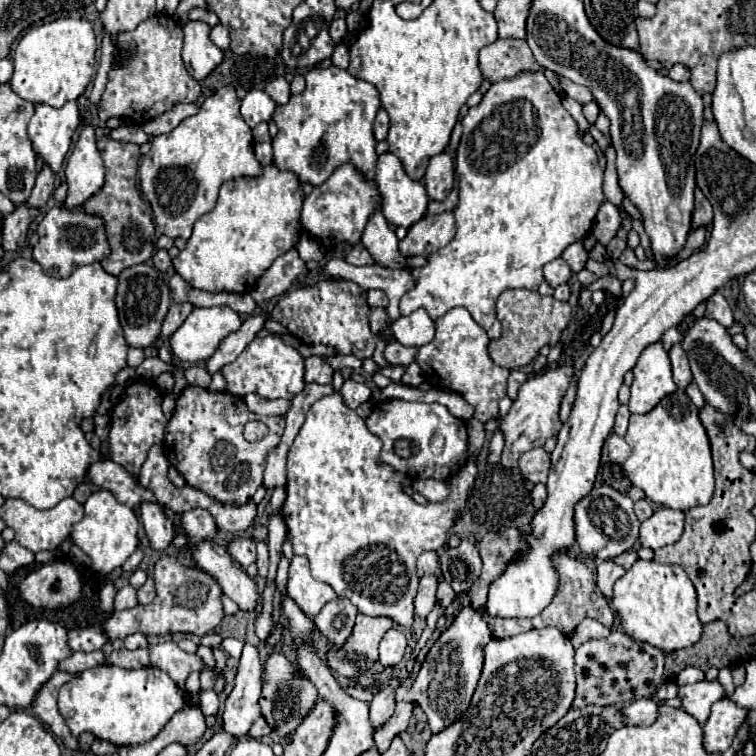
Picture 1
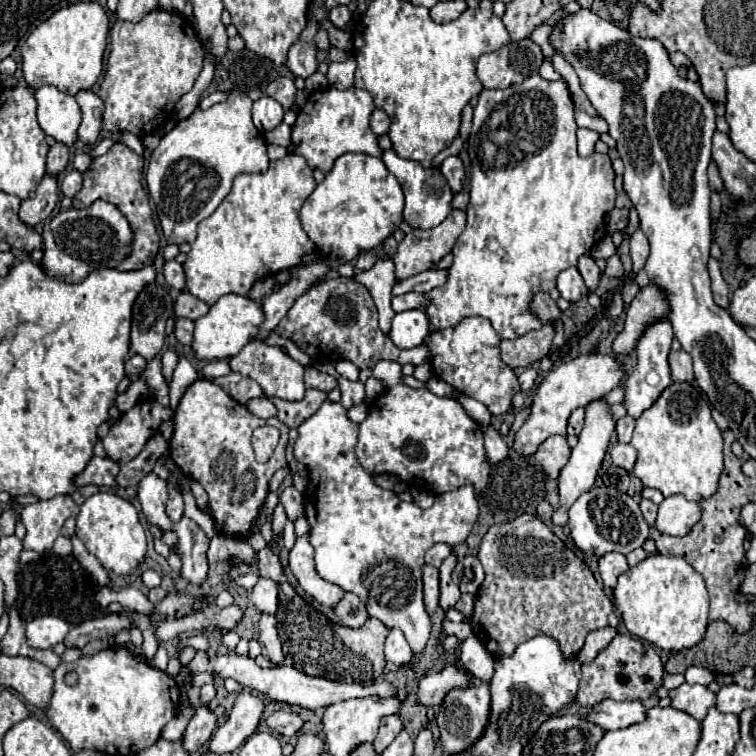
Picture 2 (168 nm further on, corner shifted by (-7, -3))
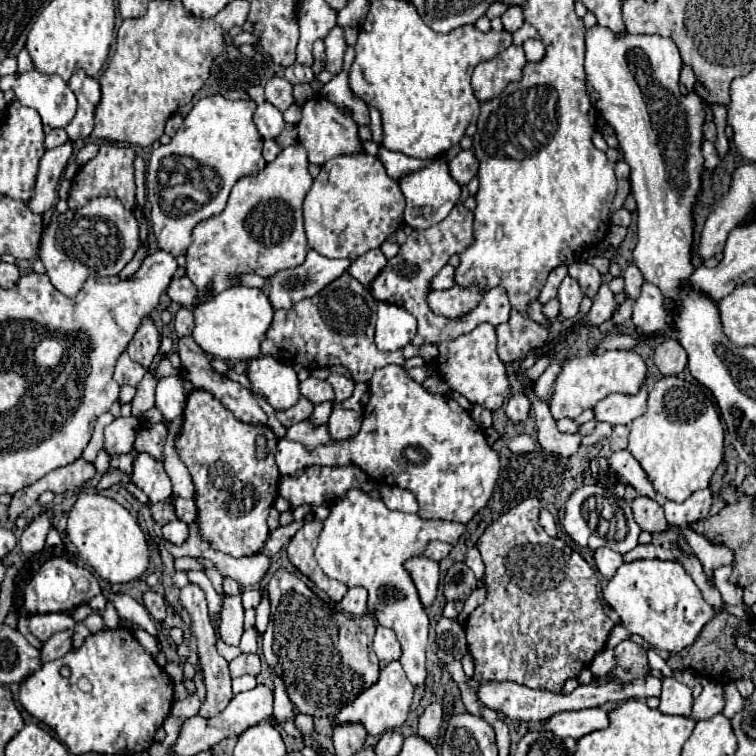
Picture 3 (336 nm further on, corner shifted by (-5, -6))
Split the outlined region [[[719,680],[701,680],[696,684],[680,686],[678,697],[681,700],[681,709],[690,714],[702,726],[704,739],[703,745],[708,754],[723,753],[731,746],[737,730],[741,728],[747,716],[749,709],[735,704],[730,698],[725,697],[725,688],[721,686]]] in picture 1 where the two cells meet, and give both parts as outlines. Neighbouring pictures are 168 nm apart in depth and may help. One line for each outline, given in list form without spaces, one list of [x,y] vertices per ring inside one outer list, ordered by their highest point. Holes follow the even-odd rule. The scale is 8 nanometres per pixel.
[[[701,680],[696,684],[680,686],[678,697],[681,700],[681,709],[690,714],[704,727],[711,708],[715,702],[726,696],[725,688],[721,686],[719,680]]]
[[[728,697],[715,702],[711,708],[711,715],[702,727],[703,745],[709,755],[723,753],[731,746],[737,730],[741,728],[749,712],[748,708],[738,706]]]

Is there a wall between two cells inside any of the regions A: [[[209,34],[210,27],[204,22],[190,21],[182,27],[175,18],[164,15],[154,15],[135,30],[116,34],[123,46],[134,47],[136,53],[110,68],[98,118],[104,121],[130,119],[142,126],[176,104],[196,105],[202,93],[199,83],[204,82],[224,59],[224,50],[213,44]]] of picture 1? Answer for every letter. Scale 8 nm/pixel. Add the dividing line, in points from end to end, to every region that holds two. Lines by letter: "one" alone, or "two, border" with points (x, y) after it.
A: two, border (183, 27), (181, 59), (186, 71), (198, 83)

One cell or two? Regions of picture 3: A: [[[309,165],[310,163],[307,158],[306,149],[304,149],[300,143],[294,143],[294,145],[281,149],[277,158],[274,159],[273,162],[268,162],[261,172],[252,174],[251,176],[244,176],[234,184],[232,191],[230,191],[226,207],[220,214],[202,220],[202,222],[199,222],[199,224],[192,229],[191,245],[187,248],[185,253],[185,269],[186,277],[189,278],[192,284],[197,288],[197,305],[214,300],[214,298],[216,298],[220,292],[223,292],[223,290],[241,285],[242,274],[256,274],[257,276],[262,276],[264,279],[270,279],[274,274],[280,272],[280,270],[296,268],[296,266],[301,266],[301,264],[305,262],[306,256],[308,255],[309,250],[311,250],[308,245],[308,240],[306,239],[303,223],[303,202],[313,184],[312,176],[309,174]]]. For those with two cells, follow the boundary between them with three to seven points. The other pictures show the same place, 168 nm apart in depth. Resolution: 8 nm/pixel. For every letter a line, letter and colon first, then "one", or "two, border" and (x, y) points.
A: one

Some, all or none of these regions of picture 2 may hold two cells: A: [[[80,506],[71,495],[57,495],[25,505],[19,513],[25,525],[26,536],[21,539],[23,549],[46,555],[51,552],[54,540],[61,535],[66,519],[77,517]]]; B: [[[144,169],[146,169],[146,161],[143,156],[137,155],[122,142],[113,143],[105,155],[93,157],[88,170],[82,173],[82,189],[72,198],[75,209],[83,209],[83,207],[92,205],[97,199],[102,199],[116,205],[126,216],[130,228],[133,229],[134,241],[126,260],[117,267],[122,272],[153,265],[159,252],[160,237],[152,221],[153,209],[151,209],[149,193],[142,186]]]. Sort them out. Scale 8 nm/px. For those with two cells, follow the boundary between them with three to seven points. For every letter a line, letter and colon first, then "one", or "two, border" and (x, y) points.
A: one
B: one

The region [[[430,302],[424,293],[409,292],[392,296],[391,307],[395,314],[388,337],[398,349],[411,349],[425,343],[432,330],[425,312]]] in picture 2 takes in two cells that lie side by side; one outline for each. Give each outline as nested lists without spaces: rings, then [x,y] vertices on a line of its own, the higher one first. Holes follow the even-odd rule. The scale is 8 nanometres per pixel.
[[[403,293],[402,295],[392,296],[391,307],[393,311],[407,311],[409,309],[425,310],[427,305],[430,305],[430,298],[424,293]]]
[[[409,309],[395,312],[388,337],[398,349],[411,349],[425,343],[431,330],[425,310]]]

